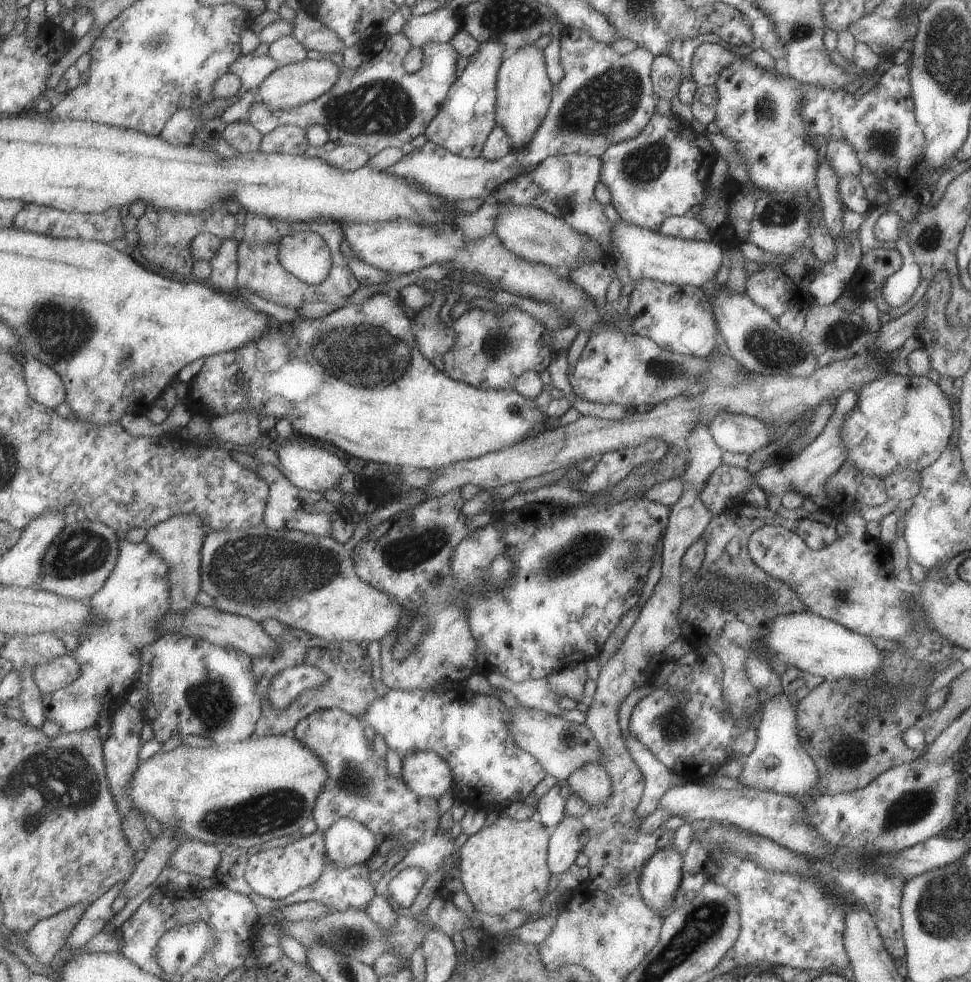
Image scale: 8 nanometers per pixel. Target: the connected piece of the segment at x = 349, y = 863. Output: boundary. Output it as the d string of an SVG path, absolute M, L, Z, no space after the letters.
M340 818L328 832L327 859L348 870L358 864L367 864L378 853L379 838L366 824L352 818Z

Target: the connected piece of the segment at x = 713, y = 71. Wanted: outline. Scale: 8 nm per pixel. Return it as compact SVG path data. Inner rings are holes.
M704 43L698 46L691 62L691 76L695 80L697 87L715 85L722 68L734 62L738 57L742 56L732 53L718 44Z

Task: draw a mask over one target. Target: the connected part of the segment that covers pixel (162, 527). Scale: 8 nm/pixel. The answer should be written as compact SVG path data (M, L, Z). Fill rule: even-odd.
M195 513L175 515L168 521L149 529L147 542L163 555L171 567L171 581L173 582L172 609L178 613L187 612L188 609L198 604L196 598L203 590L203 551L212 532L213 529L206 525L202 516Z

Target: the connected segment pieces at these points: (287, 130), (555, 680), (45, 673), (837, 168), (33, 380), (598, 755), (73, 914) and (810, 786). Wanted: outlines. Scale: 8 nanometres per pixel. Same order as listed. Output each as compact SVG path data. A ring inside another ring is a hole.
M280 126L278 130L265 135L262 150L266 153L289 153L305 155L311 146L308 130L302 126Z
M589 661L576 662L570 664L564 670L554 670L553 674L548 676L552 682L552 688L560 694L560 697L569 697L577 702L586 702L586 682L590 678Z
M68 654L36 666L36 676L34 676L42 691L47 694L70 686L81 677L82 664L78 662L74 654Z
M831 137L828 139L826 151L828 162L834 168L834 172L838 174L838 178L860 176L861 164L850 142L842 137Z
M38 358L25 360L27 382L33 398L52 409L67 402L68 392L65 379L57 368L45 364Z
M518 708L512 710L512 734L518 746L534 754L544 764L548 774L556 776L560 781L569 780L584 764L602 766L602 746L598 746L597 738L594 738L586 723L577 724L537 709Z
M78 904L52 918L40 922L33 930L23 935L23 942L40 963L50 966L66 944L70 942L74 930L86 915L90 906Z
M784 692L774 696L761 707L760 716L762 721L757 731L757 746L747 757L743 758L744 770L736 778L746 787L753 787L759 790L772 790L779 794L789 796L812 796L816 798L820 794L812 792L818 782L818 770L814 760L802 748L798 737L797 706L792 707L791 698ZM791 710L795 710L795 715Z

